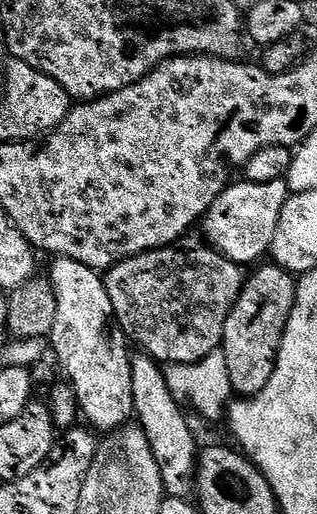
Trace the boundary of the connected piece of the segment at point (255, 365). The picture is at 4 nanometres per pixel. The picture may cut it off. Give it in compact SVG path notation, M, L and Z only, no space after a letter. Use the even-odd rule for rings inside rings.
M259 266L259 271L255 275L253 272L247 278L244 289L232 313L228 313L228 321L224 325L220 349L228 361L228 377L234 386L234 395L238 397L255 395L260 393L260 389L264 389L264 385L268 385L274 372L278 346L284 337L288 317L292 313L295 276L283 267L269 266Z

